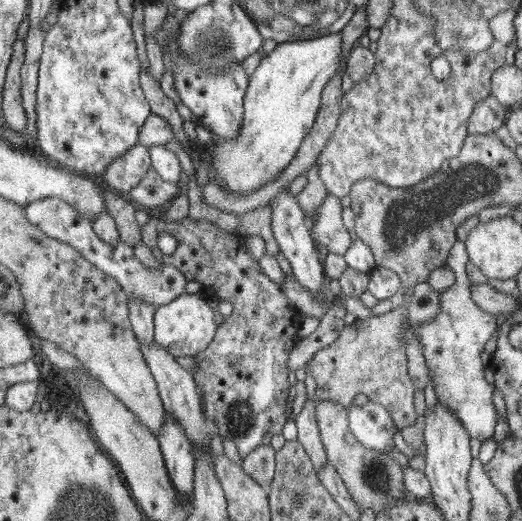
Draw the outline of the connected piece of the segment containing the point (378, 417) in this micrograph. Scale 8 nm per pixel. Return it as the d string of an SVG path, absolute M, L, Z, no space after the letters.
M368 401L361 407L350 404L347 413L350 430L356 439L372 450L390 453L398 427L387 407Z

